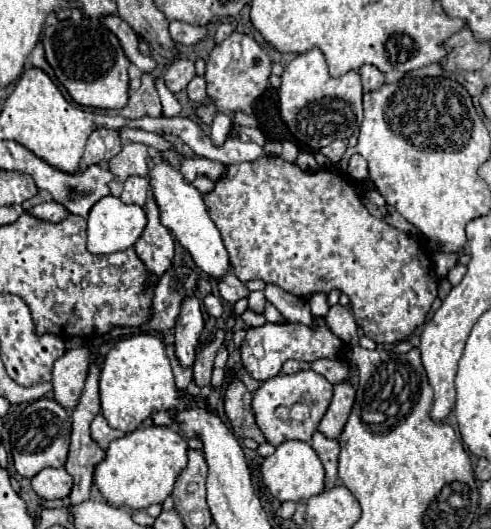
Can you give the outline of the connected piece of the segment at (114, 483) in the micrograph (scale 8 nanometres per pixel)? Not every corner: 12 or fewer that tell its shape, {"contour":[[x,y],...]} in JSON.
{"contour":[[169,426],[113,440],[95,468],[111,506],[163,504],[187,468]]}

